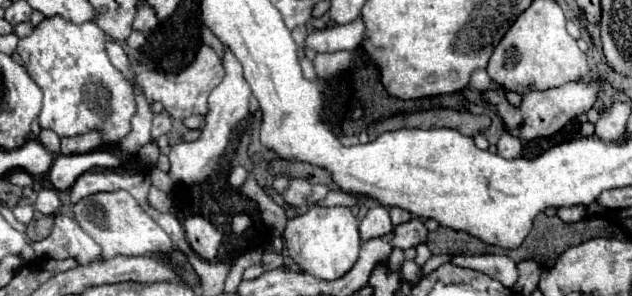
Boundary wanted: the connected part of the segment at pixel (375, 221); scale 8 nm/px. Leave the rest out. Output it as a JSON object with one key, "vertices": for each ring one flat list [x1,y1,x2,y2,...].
{"vertices":[[374,207,368,211,368,215,360,221,360,237,362,239,374,239,392,233,394,225,390,221,390,209,388,207]]}

